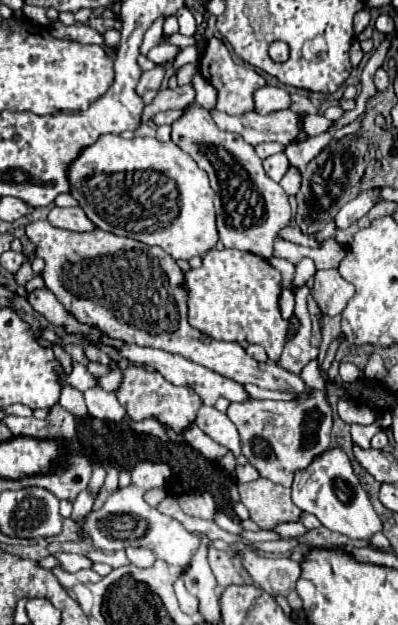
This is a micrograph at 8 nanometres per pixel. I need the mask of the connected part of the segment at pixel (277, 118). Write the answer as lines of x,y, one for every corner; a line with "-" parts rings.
213,109
211,115
213,115
213,121
215,121
215,125
219,129
241,135
249,145
259,145
259,143
265,143
265,141
277,141
277,143
289,145
289,143
295,143
299,139
301,131
307,137
315,137
315,135
321,135
321,133
325,133
325,131
329,131
333,127
333,121
329,121
323,115
295,113
291,109
275,111
275,113
269,113
269,115
259,115
259,113
253,113
253,111
251,113
243,113
243,115
227,115
227,113
221,113
221,111

